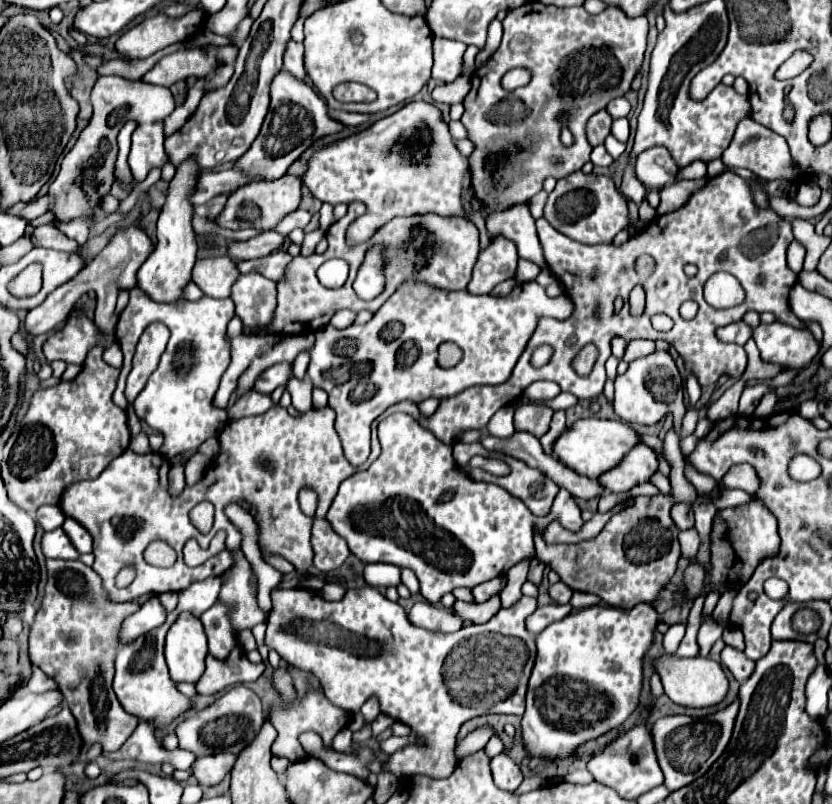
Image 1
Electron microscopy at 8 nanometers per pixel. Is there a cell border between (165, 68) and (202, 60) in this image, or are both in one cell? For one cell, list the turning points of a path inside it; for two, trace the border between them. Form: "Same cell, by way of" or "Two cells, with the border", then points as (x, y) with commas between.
Same cell, by way of (186, 71)

